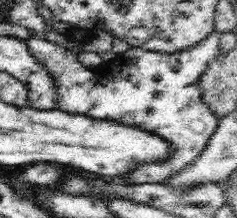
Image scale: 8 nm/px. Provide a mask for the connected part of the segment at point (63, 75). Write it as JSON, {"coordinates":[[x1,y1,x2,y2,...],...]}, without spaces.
{"coordinates":[[213,32,204,41,178,53,159,53,144,48,129,47,114,60,87,69,78,61,75,51,31,37,26,40,29,53,44,63,55,78,56,108,68,113,100,120,118,121,121,125,138,127,166,139,172,149,170,159,156,163,140,163,136,171,126,173,130,184,161,183,173,173,189,166,206,148,216,132,219,119,202,100,198,84,208,65,221,54,220,35]]}

